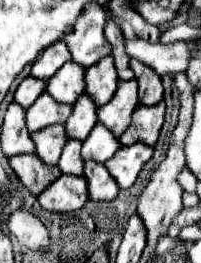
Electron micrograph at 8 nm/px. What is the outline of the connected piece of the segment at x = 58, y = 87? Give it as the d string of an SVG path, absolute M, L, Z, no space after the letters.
M65 63L49 81L47 93L59 103L75 103L85 93L85 69L77 63Z

